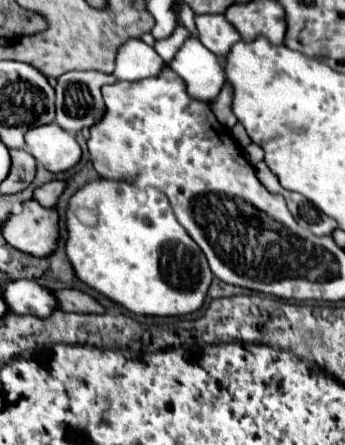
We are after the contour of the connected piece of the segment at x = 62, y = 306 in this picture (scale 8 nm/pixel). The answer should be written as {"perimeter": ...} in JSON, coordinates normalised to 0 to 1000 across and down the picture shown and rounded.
{"perimeter":[[[154,652],[154,665],[165,674],[165,697],[183,701],[217,701],[217,706],[299,706],[304,692],[264,665],[229,652]]]}

